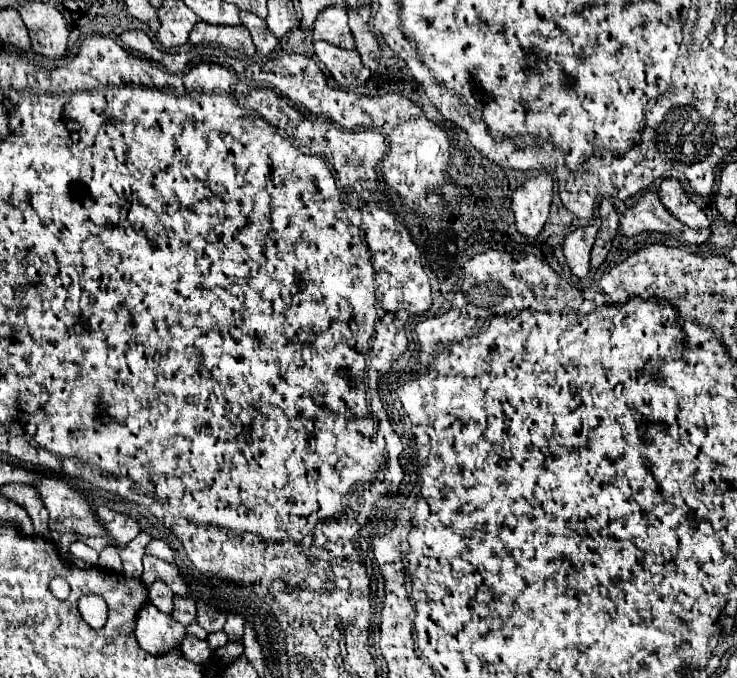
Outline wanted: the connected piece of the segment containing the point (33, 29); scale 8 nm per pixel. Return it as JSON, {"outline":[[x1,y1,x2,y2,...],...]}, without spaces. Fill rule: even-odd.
{"outline":[[29,2,17,10,29,30,33,52,47,58,61,58,69,40,69,28,63,14,43,2]]}

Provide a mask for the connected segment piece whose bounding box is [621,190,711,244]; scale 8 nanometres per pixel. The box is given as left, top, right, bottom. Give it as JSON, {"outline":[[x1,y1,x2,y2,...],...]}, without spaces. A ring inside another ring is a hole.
{"outline":[[645,192,635,206,621,216,621,234,635,236,641,232,665,232,683,238,689,244,703,244,711,236,711,228,693,230,681,224,663,204,657,192]]}

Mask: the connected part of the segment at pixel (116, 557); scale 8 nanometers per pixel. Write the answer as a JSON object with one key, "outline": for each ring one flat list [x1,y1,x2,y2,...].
{"outline":[[109,545,103,550,103,554,99,554,99,566,105,570,122,572,121,558,114,546]]}

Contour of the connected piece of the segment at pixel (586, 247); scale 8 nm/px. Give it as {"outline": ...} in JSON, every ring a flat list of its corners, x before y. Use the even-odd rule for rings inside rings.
{"outline":[[597,224,577,228,571,234,567,234,567,238,563,242,563,254,567,258,567,264,569,264,571,272,577,278,585,278,591,270,589,256,591,256,591,248,593,248,597,230,599,230]]}

